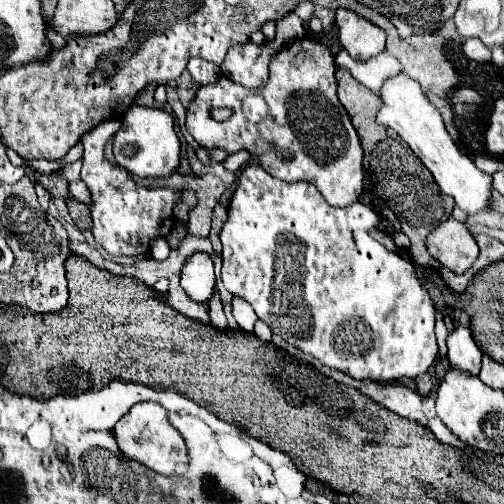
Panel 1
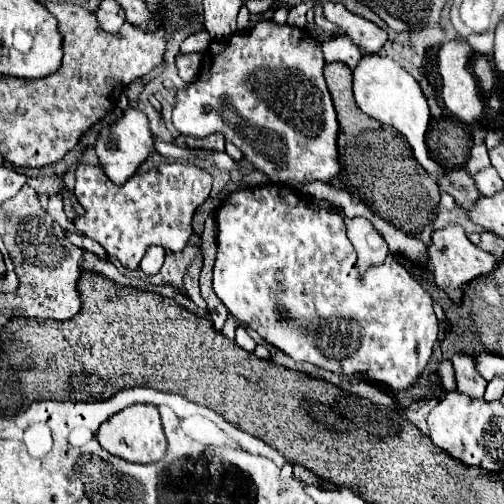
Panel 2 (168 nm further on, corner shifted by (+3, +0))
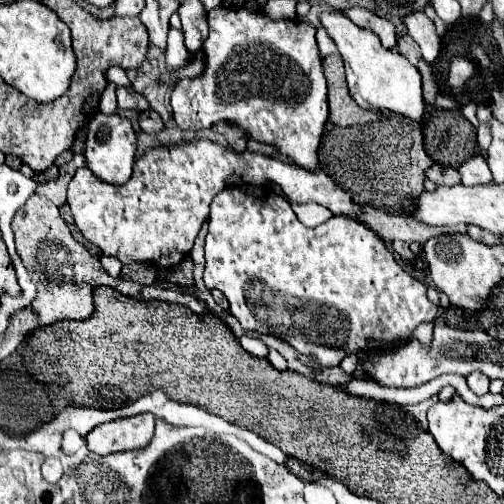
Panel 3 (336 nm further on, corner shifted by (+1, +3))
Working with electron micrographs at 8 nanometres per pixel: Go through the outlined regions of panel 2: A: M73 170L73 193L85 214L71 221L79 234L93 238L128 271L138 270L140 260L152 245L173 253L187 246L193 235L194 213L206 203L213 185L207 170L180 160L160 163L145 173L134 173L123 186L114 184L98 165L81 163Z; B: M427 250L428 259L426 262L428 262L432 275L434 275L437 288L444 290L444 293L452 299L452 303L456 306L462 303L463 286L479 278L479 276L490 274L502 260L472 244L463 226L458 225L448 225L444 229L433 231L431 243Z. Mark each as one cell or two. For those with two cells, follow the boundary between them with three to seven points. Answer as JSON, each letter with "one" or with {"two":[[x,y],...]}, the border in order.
{"A":"one","B":"one"}

